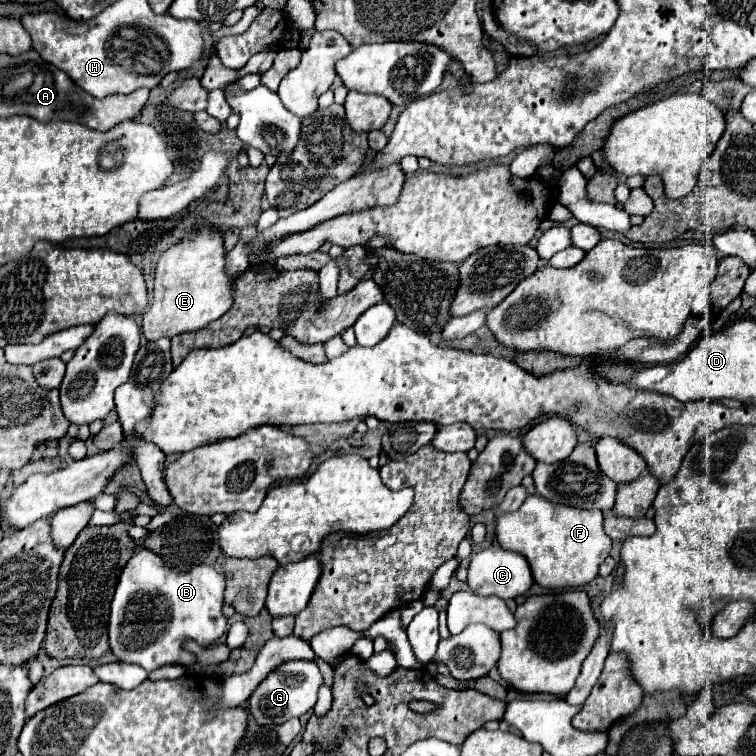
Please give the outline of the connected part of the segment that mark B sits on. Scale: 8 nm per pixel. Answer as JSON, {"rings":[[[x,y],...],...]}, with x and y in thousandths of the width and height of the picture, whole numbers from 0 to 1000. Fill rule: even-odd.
{"rings":[[[181,725],[157,762],[147,796],[147,862],[155,873],[184,878],[194,889],[218,878],[255,881],[258,868],[242,857],[242,849],[258,847],[263,854],[279,854],[300,836],[300,817],[292,810],[295,780],[298,767],[282,749],[263,746],[247,757],[229,757],[205,730]]]}

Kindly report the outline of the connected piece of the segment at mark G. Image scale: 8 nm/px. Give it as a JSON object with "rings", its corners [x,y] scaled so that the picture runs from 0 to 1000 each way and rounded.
{"rings":[[[388,873],[372,878],[372,884],[358,889],[358,894],[353,894],[353,899],[343,905],[343,910],[335,915],[335,921],[329,923],[329,942],[343,958],[353,958],[353,960],[377,958],[382,950],[396,950],[409,939],[414,939],[425,905],[427,905],[427,894],[417,876]]]}

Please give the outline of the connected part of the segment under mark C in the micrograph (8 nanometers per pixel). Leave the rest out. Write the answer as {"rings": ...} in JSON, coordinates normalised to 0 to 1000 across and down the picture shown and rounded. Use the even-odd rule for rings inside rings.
{"rings":[[[649,720],[647,725],[626,733],[620,743],[618,772],[623,775],[626,783],[636,788],[657,788],[657,791],[671,794],[671,791],[684,791],[694,786],[705,772],[705,762],[702,762],[702,751],[694,735],[676,728],[665,728],[660,720]]]}

